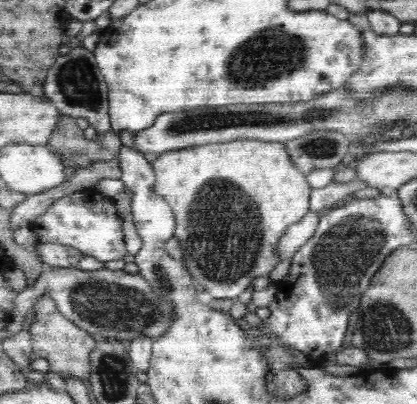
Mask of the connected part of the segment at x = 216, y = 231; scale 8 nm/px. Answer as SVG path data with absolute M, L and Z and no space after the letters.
M236 140L190 147L161 154L151 167L155 173L154 192L170 206L175 218L173 237L186 249L184 266L194 281L214 299L232 300L250 287L252 279L268 276L281 261L277 247L286 227L300 221L309 210L313 188L305 174L291 163L284 143Z

